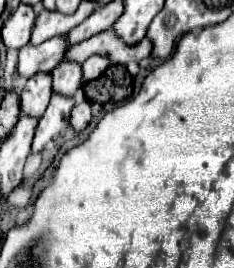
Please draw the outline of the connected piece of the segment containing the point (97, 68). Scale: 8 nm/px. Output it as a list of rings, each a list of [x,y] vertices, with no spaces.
[[[90,57],[82,63],[82,85],[92,81],[92,79],[98,79],[104,69],[108,67],[110,61],[106,61],[106,57]]]

